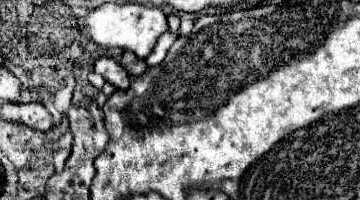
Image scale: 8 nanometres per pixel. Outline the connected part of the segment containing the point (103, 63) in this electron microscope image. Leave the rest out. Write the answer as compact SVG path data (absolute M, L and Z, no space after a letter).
M100 57L96 63L94 63L94 71L100 73L110 85L114 85L116 89L126 89L130 85L130 77L128 73L124 71L124 67L114 61L114 59L108 59L108 57Z

